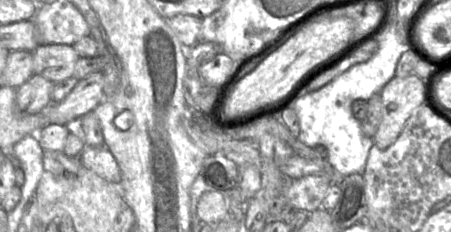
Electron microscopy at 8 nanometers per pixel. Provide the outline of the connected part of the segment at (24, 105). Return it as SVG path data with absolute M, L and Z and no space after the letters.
M33 74L23 85L16 89L17 108L26 114L37 114L51 103L54 83Z

